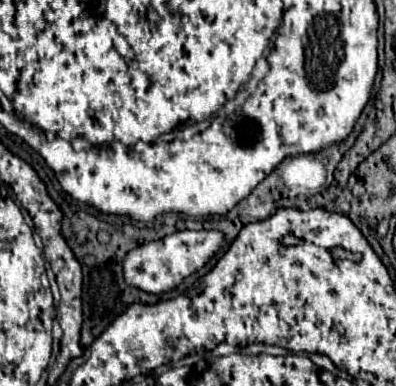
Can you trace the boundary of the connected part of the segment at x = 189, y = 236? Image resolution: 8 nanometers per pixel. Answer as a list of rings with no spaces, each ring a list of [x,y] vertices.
[[[178,231],[164,239],[144,243],[136,249],[132,249],[124,263],[124,281],[130,287],[136,287],[146,293],[162,295],[172,291],[176,285],[180,285],[188,275],[202,269],[224,245],[224,235],[220,231]]]

